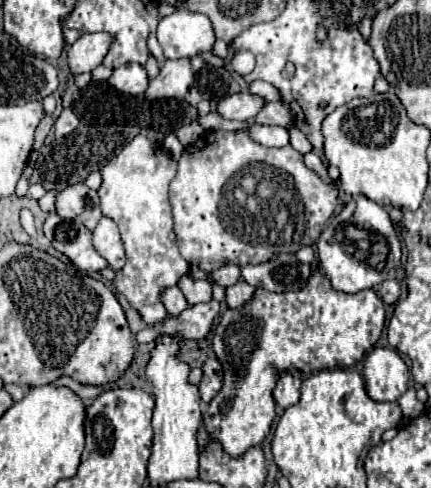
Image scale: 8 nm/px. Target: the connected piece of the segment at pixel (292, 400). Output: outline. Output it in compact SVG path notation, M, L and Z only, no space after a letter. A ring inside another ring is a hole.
M288 371L280 373L274 387L274 401L284 409L296 405L300 401L300 383L302 379L298 375L288 373Z

